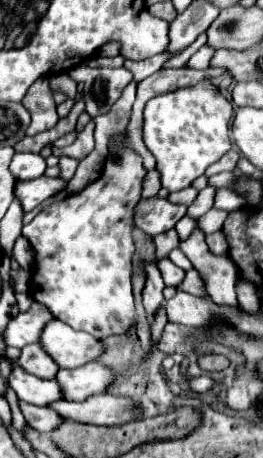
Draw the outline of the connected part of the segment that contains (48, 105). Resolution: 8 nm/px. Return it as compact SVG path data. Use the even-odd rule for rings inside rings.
M38 79L26 97L22 99L26 109L32 115L32 121L26 129L26 135L36 135L40 131L52 129L58 123L58 113L56 113L56 103L48 85L48 79Z

